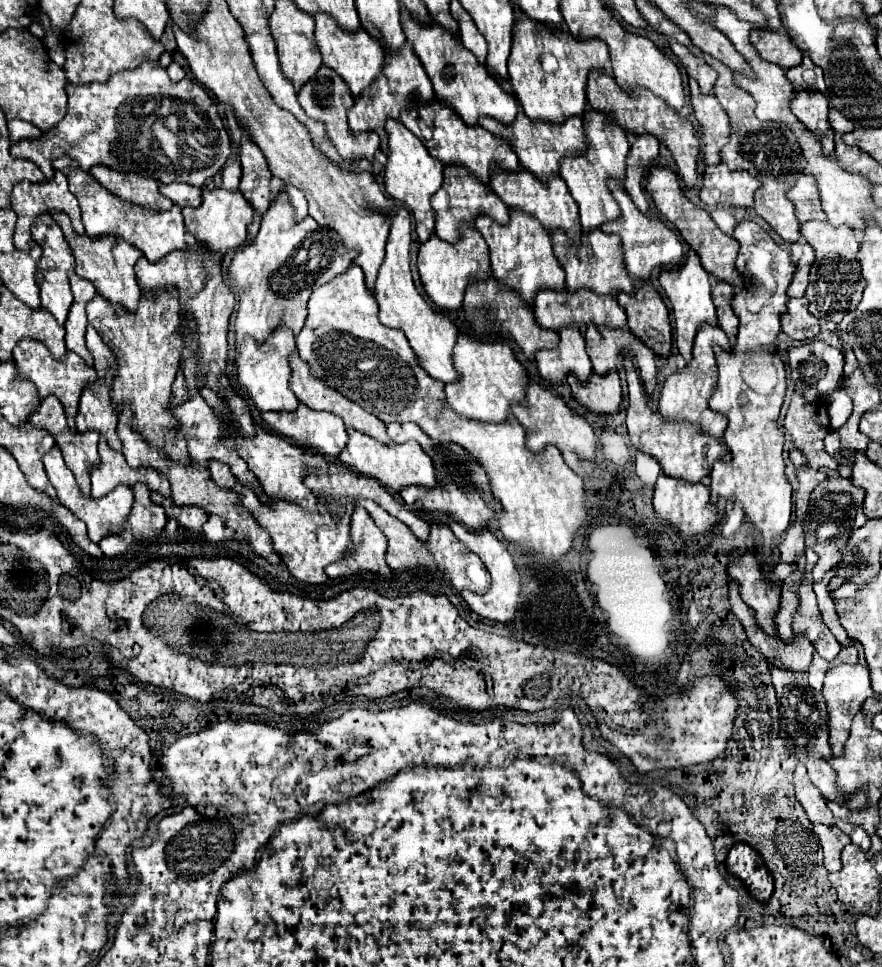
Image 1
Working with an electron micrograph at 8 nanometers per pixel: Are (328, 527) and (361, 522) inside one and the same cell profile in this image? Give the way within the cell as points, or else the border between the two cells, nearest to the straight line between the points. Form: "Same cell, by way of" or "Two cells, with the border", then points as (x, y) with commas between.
Two cells, with the border (329, 579), (325, 569), (330, 564), (343, 558), (351, 548), (351, 515), (353, 514), (353, 508)

